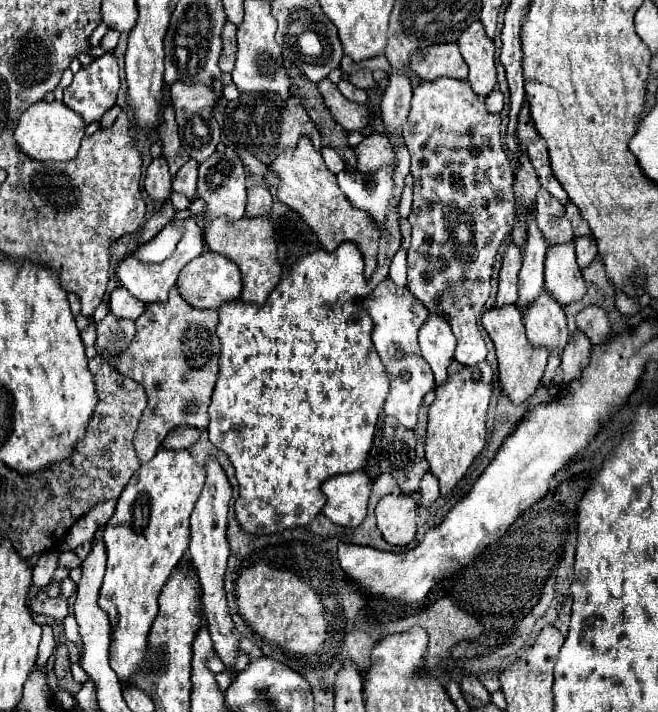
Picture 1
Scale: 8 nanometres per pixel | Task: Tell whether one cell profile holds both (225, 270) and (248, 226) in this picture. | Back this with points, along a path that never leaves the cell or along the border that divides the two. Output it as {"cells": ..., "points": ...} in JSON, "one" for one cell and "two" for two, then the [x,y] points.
{"cells":"two","points":[[205,249],[219,253],[223,257],[228,257],[237,264],[242,275],[243,284],[240,299]]}

